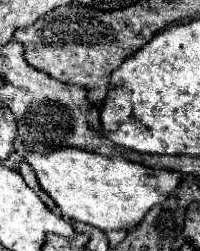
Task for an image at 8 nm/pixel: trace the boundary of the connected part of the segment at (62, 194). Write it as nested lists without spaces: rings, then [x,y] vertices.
[[[62,147],[50,153],[28,151],[24,159],[36,173],[40,187],[60,207],[64,219],[68,217],[86,225],[94,225],[104,233],[114,229],[128,231],[136,227],[150,207],[166,201],[168,193],[180,183],[180,175],[176,171],[152,171],[118,155],[106,157],[78,147]]]

